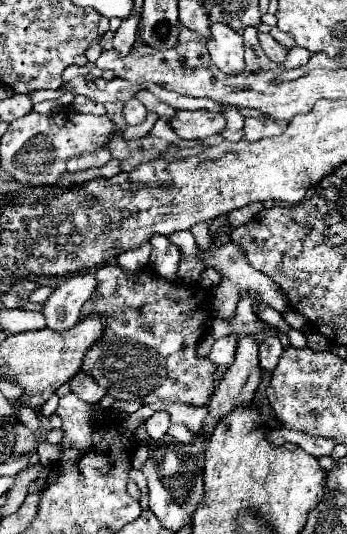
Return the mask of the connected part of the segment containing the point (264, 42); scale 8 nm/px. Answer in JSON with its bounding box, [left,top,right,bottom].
[259,33,287,63]

